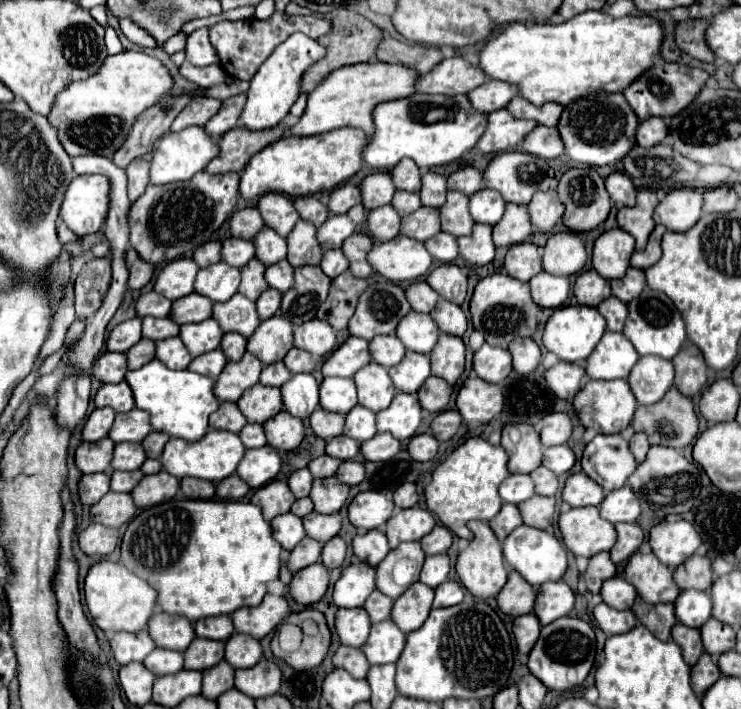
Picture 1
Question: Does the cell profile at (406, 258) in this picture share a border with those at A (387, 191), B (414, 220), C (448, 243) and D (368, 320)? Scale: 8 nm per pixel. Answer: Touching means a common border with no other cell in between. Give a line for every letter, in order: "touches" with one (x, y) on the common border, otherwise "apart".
A: apart
B: touches (412, 238)
C: touches (429, 252)
D: touches (388, 279)

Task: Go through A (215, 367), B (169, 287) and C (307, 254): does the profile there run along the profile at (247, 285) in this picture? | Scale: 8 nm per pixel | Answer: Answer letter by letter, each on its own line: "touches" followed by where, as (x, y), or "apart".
A: apart
B: apart
C: apart

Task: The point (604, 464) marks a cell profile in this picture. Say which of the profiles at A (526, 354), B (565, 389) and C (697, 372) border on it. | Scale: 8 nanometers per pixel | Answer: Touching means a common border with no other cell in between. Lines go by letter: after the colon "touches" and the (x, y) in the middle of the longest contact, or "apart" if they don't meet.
A: apart
B: apart
C: apart

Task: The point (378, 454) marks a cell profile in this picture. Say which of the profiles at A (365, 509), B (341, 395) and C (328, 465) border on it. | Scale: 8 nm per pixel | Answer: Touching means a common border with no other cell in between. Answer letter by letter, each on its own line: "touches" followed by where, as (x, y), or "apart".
A: apart
B: apart
C: apart

